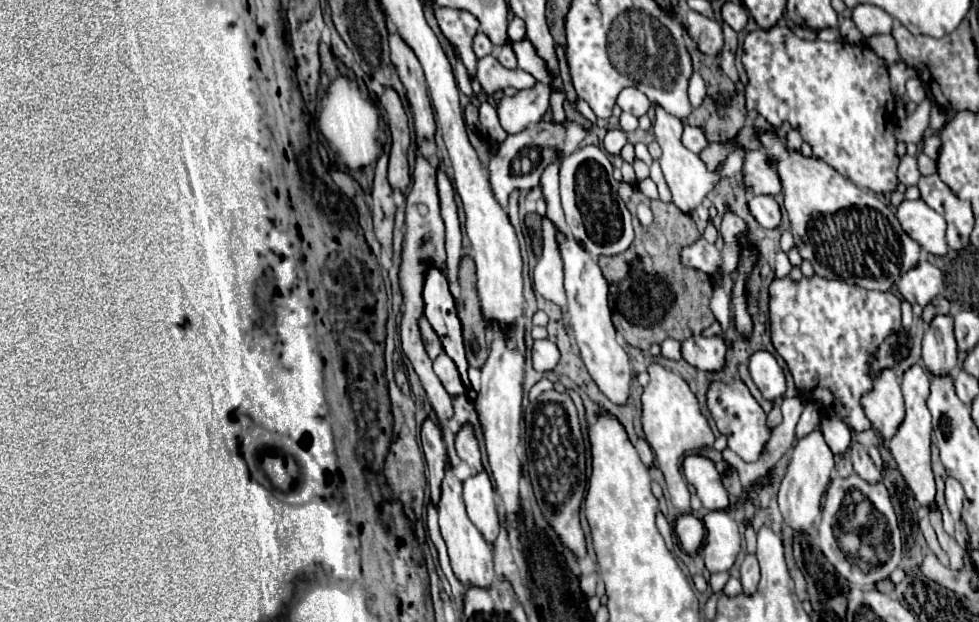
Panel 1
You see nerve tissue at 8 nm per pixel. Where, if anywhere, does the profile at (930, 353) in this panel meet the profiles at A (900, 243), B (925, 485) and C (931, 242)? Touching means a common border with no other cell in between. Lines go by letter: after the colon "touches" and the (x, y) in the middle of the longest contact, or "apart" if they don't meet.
A: apart
B: touches (925, 369)
C: apart

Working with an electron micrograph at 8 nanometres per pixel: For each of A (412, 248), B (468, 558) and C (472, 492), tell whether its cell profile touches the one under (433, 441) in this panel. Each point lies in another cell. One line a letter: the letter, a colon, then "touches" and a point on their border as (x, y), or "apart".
A: touches (436, 418)
B: touches (440, 486)
C: apart

